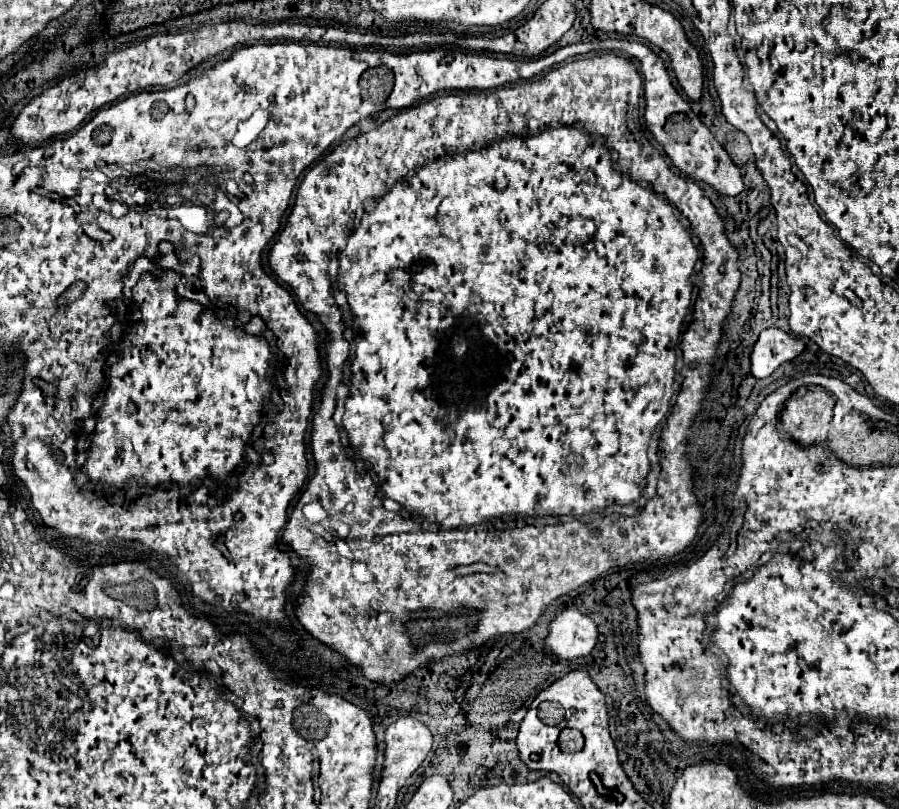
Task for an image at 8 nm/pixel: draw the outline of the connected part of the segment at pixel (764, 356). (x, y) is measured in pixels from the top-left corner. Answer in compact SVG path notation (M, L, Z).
M766 328L760 332L752 348L750 372L754 378L766 378L780 364L796 358L802 350L804 342L800 338L794 338L780 328Z

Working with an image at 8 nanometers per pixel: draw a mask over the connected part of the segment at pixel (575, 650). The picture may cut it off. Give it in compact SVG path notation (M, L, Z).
M568 608L550 622L544 644L556 658L572 660L578 656L588 656L596 646L596 638L596 624L586 614Z

